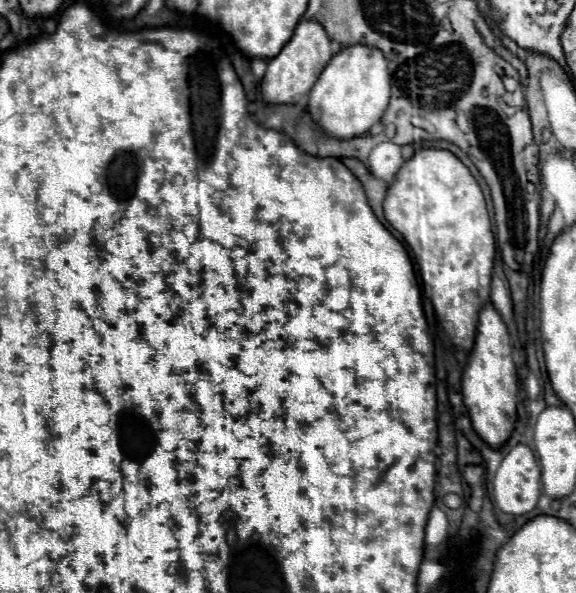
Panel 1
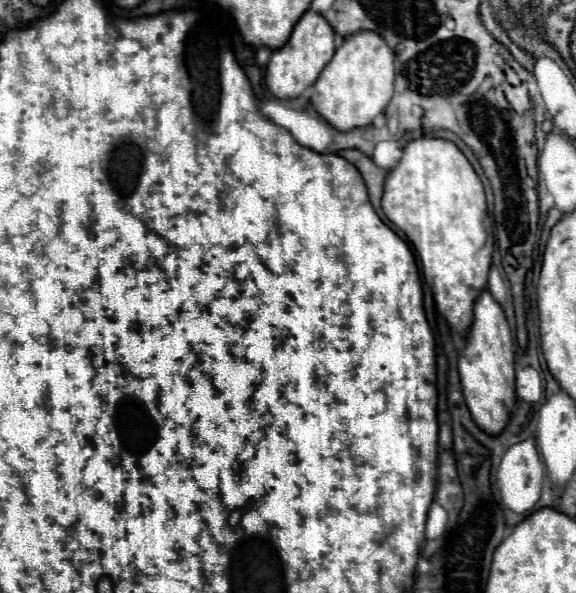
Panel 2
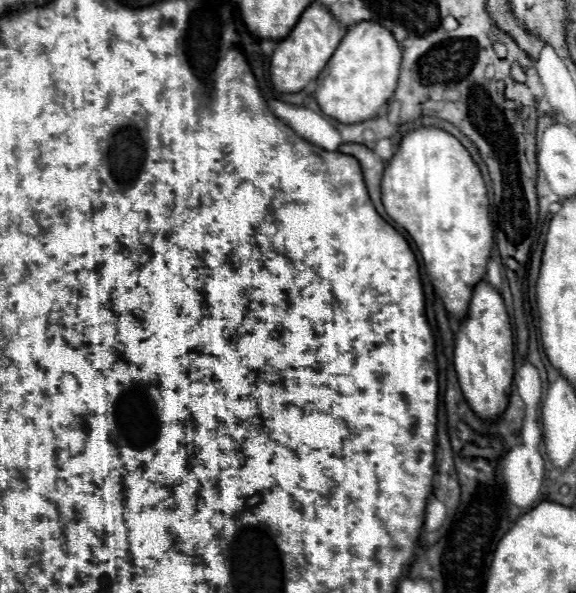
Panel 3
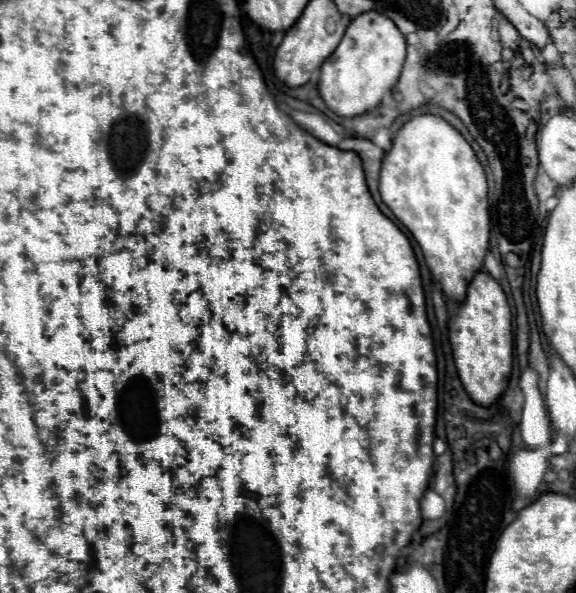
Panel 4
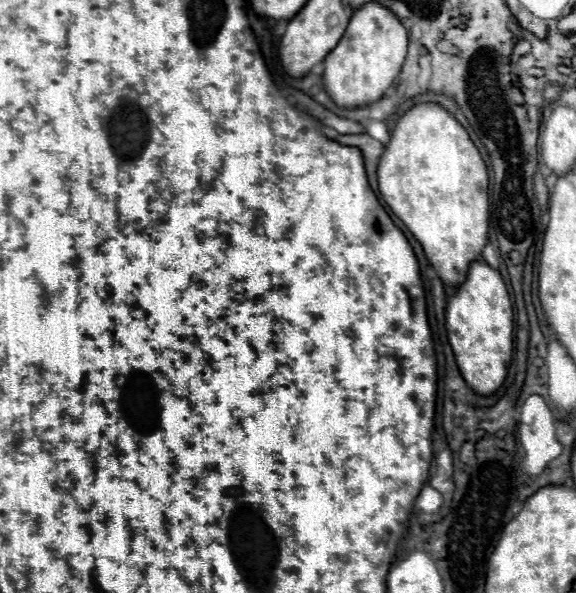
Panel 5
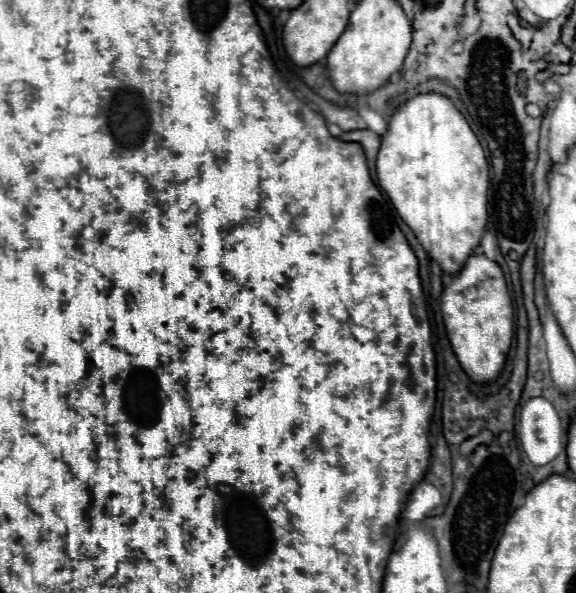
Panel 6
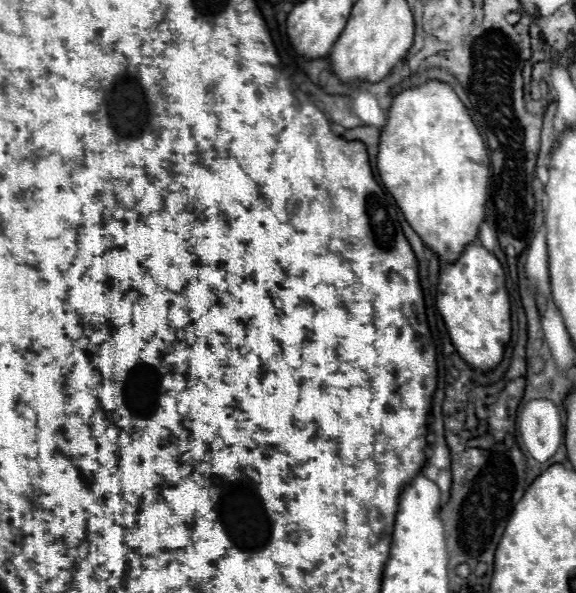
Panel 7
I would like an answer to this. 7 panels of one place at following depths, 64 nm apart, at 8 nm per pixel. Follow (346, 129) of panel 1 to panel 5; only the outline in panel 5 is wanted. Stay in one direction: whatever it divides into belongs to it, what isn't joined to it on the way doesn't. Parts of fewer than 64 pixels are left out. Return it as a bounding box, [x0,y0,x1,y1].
[324,2,408,110]

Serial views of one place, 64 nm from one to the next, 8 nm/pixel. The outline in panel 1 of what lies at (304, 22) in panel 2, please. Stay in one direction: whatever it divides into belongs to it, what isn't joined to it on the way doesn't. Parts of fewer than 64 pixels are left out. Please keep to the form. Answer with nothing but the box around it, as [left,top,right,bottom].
[260,20,332,106]

